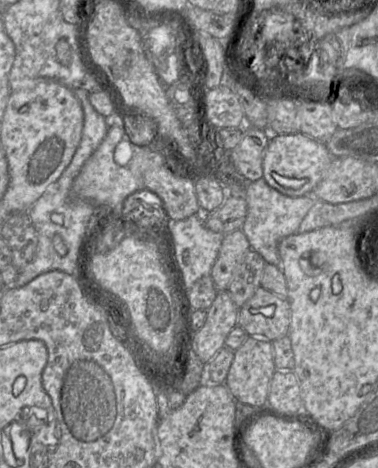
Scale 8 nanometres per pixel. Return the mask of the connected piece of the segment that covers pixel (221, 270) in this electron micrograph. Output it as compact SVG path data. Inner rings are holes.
M241 229L224 234L218 256L210 272L217 292L227 290L234 271L249 249L250 244Z

